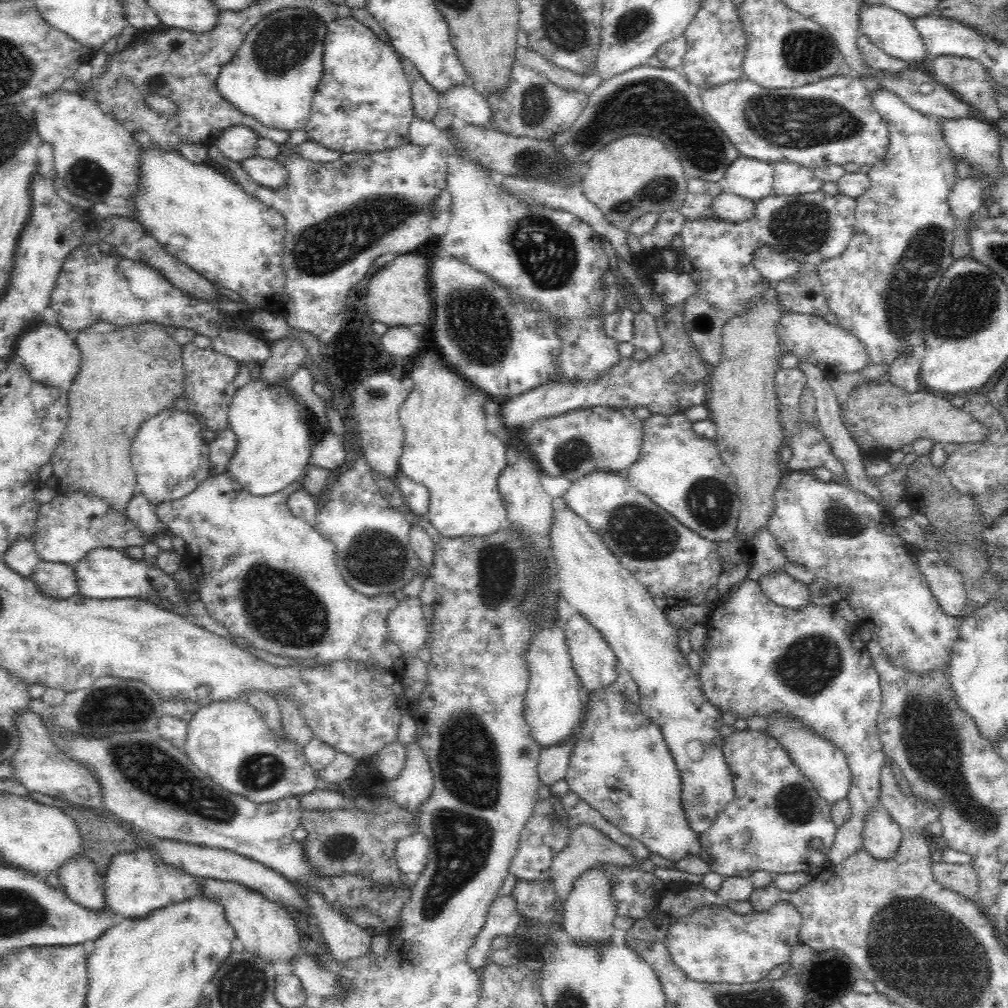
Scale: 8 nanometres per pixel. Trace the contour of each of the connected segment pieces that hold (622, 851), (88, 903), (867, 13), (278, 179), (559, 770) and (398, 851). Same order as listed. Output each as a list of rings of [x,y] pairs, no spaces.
[[[580,824],[580,826],[576,826],[571,832],[570,840],[564,847],[564,850],[561,850],[553,858],[549,870],[550,879],[552,885],[554,885],[554,891],[556,891],[556,909],[558,909],[558,915],[564,910],[565,900],[568,898],[577,876],[580,876],[580,873],[583,873],[589,868],[604,863],[617,864],[618,866],[639,866],[638,859],[630,851],[610,840],[591,824]]]
[[[85,854],[68,859],[57,872],[58,887],[74,903],[92,911],[108,910],[105,904],[105,884],[97,866]]]
[[[863,4],[859,10],[859,31],[878,45],[888,56],[896,57],[912,66],[918,66],[925,58],[930,57],[914,26],[914,19],[896,9],[888,8],[888,5]]]
[[[252,156],[242,162],[238,162],[252,182],[276,190],[282,188],[288,180],[288,171],[284,168],[282,163],[274,160],[266,160],[260,157]]]
[[[584,716],[580,718],[580,723],[575,730],[576,732],[573,733],[573,736],[567,742],[556,747],[546,748],[541,753],[537,768],[541,785],[552,786],[558,780],[565,778],[569,758],[572,750],[574,750],[574,746],[576,746],[576,740],[578,740],[578,732],[580,732],[579,728],[581,727],[583,718]]]
[[[416,831],[400,839],[395,848],[395,859],[402,874],[412,879],[417,877],[430,859],[427,838],[420,831]]]

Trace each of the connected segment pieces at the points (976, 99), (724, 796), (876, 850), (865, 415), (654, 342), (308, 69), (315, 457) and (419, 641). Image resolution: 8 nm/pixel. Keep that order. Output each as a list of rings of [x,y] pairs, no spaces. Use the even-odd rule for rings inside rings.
[[[939,56],[933,58],[932,61],[932,74],[934,80],[938,81],[948,88],[957,98],[968,103],[970,108],[974,110],[975,118],[984,120],[995,126],[999,119],[1004,116],[998,110],[996,105],[996,84],[995,81],[987,72],[986,69],[973,58],[967,56]]]
[[[565,508],[564,510],[559,510],[558,512],[554,512],[554,516],[556,520],[554,520],[554,524],[552,524],[552,530],[550,532],[550,540],[551,540],[551,548],[550,551],[552,553],[552,559],[554,559],[554,563],[556,563],[556,578],[552,584],[554,588],[558,592],[558,595],[562,596],[570,606],[574,606],[574,610],[579,612],[591,625],[598,630],[598,632],[605,638],[605,641],[610,645],[610,648],[615,652],[617,656],[617,662],[620,664],[624,664],[627,668],[627,672],[632,676],[633,680],[636,682],[638,686],[638,693],[640,693],[640,711],[644,716],[650,719],[654,724],[658,725],[658,728],[661,730],[661,734],[663,735],[664,741],[666,742],[667,748],[671,752],[672,758],[675,760],[675,765],[677,769],[680,771],[680,778],[682,783],[682,792],[681,792],[681,803],[682,809],[684,809],[684,815],[686,815],[686,821],[688,821],[688,826],[691,828],[696,834],[700,835],[702,832],[706,832],[710,826],[712,826],[712,822],[720,815],[720,812],[724,811],[724,808],[731,802],[732,798],[734,798],[734,783],[732,780],[732,773],[730,773],[730,769],[726,764],[726,760],[724,760],[723,753],[723,738],[721,737],[720,728],[724,726],[724,721],[722,721],[721,712],[714,707],[707,700],[703,691],[701,690],[701,683],[699,680],[699,676],[692,671],[692,667],[688,665],[688,661],[686,660],[686,655],[680,651],[680,647],[678,647],[678,633],[676,633],[676,629],[672,627],[672,623],[668,621],[668,617],[666,617],[666,613],[664,613],[663,604],[657,601],[657,598],[654,598],[647,590],[644,588],[644,585],[641,585],[634,575],[623,565],[619,563],[619,560],[612,554],[611,549],[607,547],[607,544],[604,544],[602,537],[594,532],[590,525],[583,519],[581,516],[574,514],[572,510],[569,508]],[[688,742],[700,742],[702,744],[702,756],[700,756],[700,760],[696,760],[695,762],[688,757],[688,750],[686,750],[686,744]]]
[[[879,804],[869,811],[862,830],[863,847],[878,860],[892,858],[900,846],[902,830]]]
[[[887,381],[868,382],[864,385],[856,385],[846,398],[844,407],[840,407],[840,418],[848,432],[858,444],[858,448],[862,452],[871,452],[878,450],[885,453],[890,450],[901,449],[906,444],[912,444],[913,440],[927,438],[941,445],[946,444],[964,444],[972,442],[980,442],[986,438],[986,427],[982,422],[972,417],[970,413],[954,407],[951,398],[944,399],[928,392],[916,391],[910,394],[904,389]]]
[[[644,308],[635,314],[633,338],[631,343],[638,349],[644,350],[647,356],[654,356],[660,352],[661,342],[655,323],[654,312]]]
[[[306,8],[271,12],[248,31],[235,57],[220,69],[216,88],[221,98],[265,127],[285,131],[304,129],[324,70],[322,52],[326,33],[327,24]]]
[[[332,432],[324,433],[311,447],[307,466],[319,466],[328,470],[338,468],[338,466],[341,468],[348,452],[344,447],[341,437]]]
[[[408,596],[398,602],[386,616],[386,626],[403,660],[417,657],[418,651],[427,643],[428,626],[418,596]]]

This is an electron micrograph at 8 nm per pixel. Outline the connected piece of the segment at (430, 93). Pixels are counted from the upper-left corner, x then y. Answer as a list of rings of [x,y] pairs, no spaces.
[[[399,53],[398,55],[400,55],[402,68],[411,88],[413,115],[426,121],[432,120],[442,107],[439,92],[434,90],[432,86],[424,80],[420,71],[416,70],[416,67],[409,60],[406,60]]]

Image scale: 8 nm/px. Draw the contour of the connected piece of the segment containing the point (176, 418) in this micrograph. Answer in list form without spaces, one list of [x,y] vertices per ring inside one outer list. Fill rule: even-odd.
[[[170,408],[159,412],[150,420],[145,420],[139,426],[138,436],[131,446],[131,463],[137,476],[136,492],[142,493],[153,506],[188,496],[188,493],[194,492],[209,475],[208,450],[209,442],[202,436],[201,419],[190,412]]]

